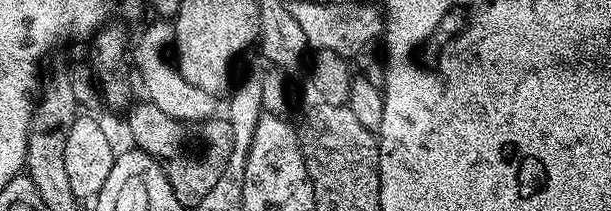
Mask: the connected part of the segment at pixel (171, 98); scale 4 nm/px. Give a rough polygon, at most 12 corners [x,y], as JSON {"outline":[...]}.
{"outline":[[167,20],[134,41],[147,100],[179,121],[217,116],[217,98],[170,60]]}

